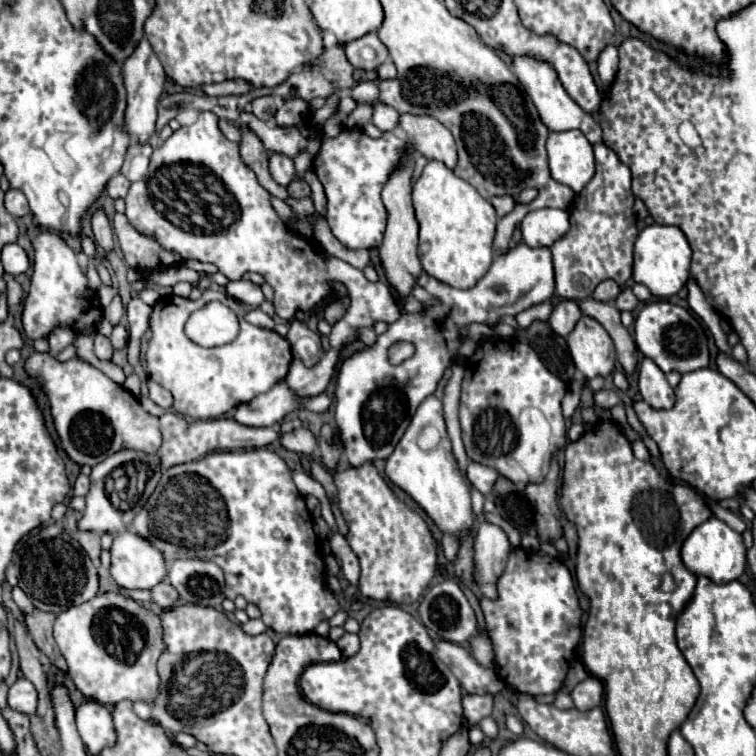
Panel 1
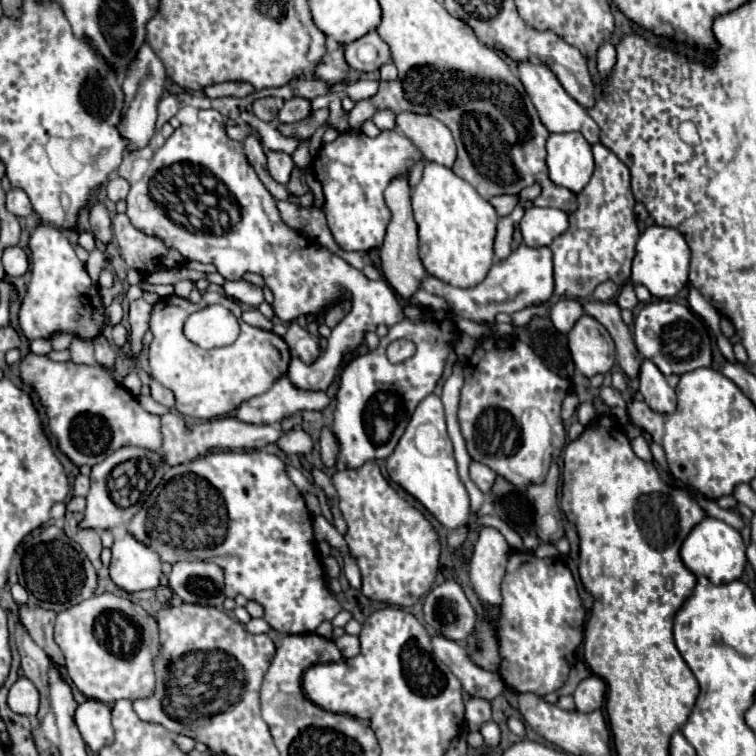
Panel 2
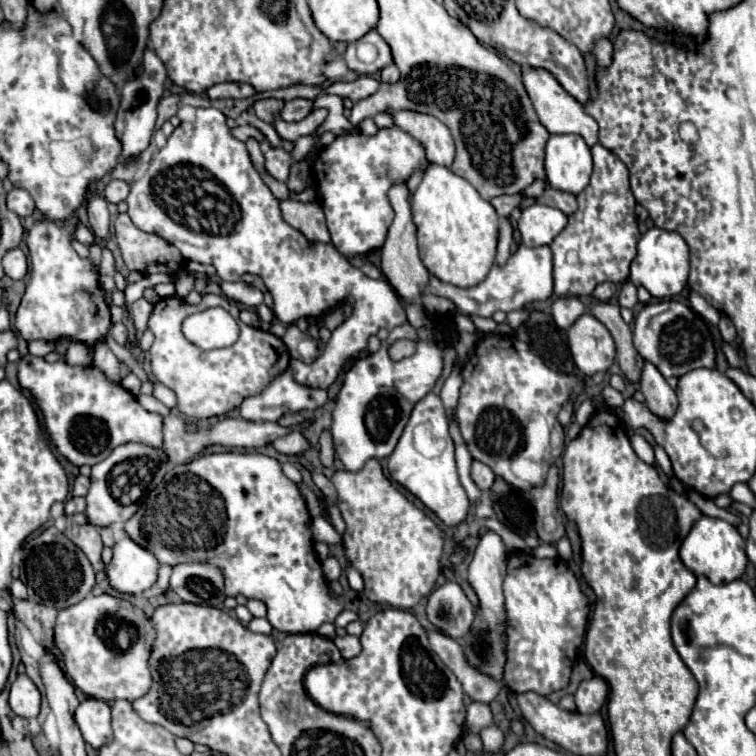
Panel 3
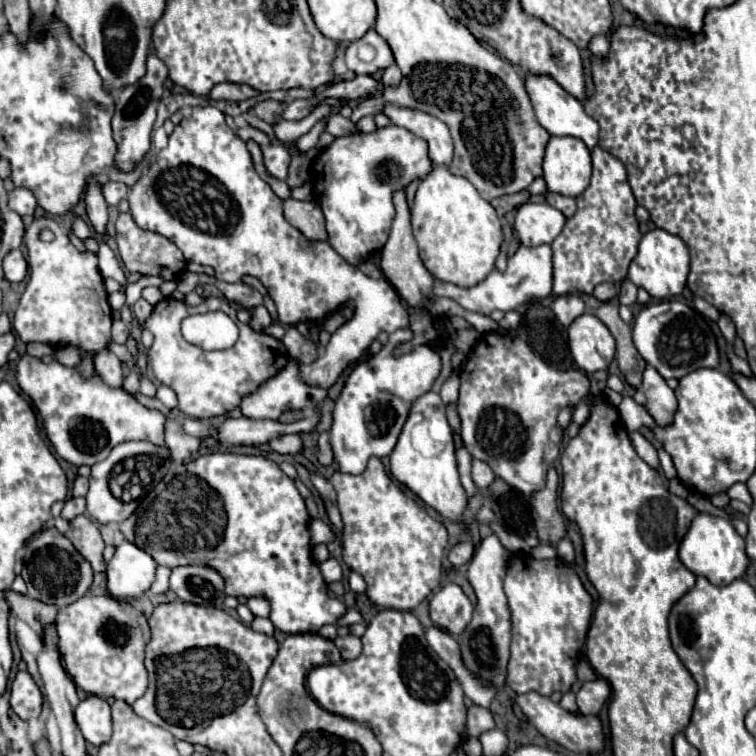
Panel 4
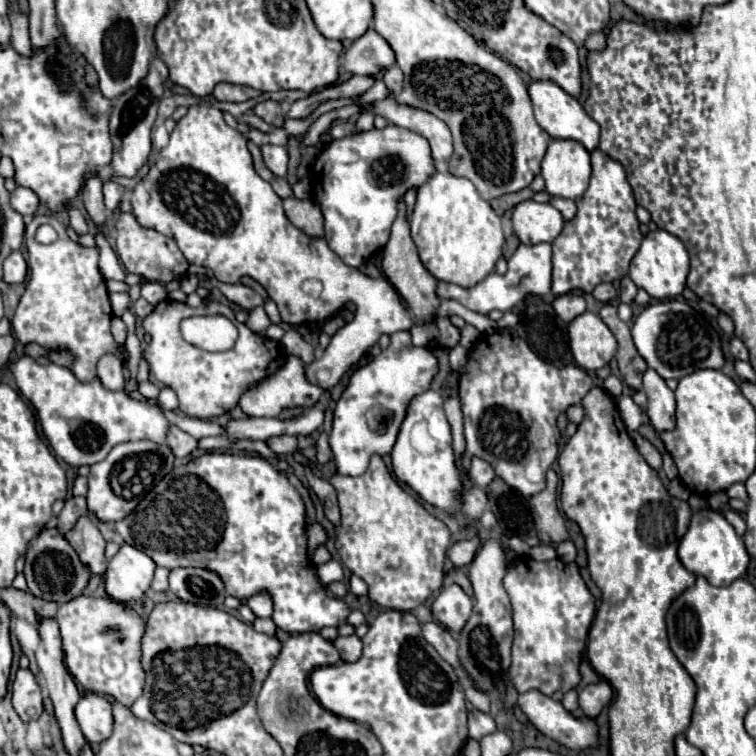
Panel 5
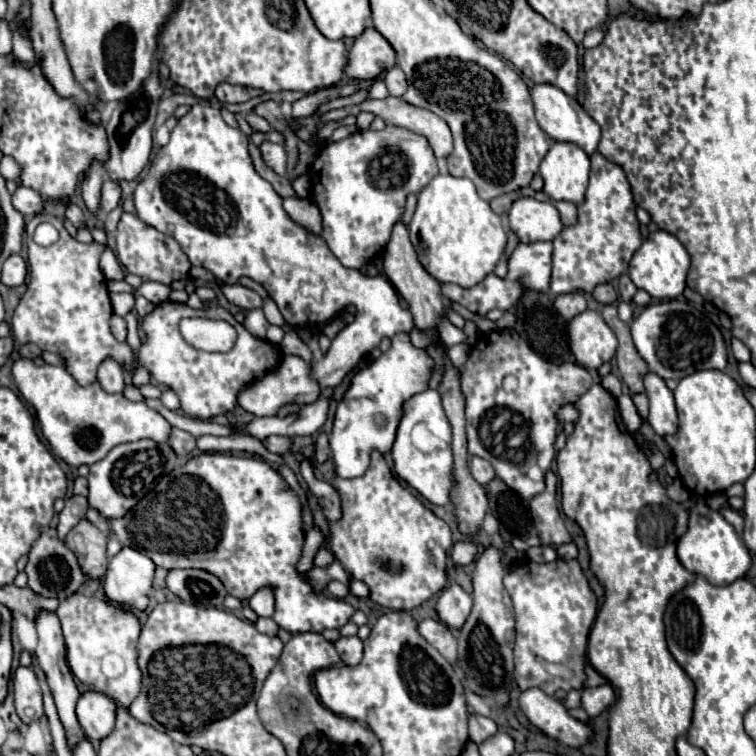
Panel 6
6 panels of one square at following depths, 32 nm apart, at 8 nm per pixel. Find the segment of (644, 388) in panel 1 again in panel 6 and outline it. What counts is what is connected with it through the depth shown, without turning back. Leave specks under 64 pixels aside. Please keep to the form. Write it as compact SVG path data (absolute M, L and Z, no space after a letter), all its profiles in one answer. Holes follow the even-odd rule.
M648 372L644 376L644 388L646 396L650 400L650 414L648 424L656 430L656 434L672 434L678 430L678 418L676 418L676 404L674 394L666 386L666 382L658 376Z

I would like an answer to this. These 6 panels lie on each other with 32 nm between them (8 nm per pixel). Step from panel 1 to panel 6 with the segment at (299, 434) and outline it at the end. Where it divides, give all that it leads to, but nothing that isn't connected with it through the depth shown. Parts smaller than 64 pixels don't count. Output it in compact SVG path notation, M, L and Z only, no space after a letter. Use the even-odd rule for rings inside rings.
M272 436L272 438L266 438L264 440L264 446L270 450L270 452L274 452L274 454L286 454L286 452L290 452L290 448L292 448L292 438L288 438L288 436Z

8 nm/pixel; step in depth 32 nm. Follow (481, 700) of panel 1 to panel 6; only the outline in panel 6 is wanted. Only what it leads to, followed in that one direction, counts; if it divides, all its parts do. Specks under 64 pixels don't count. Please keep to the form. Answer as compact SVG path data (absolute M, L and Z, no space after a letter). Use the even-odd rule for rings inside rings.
M470 714L470 718L468 718L468 734L470 734L472 742L480 744L482 740L486 740L488 736L492 736L496 732L498 732L498 728L492 722L492 718L486 718L486 716L480 716L480 714Z

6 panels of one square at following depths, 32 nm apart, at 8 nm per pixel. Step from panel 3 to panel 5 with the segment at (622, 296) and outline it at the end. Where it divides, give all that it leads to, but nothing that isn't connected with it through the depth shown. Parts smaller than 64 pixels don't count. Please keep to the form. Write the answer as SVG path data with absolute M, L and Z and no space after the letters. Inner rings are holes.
M624 276L622 282L620 282L620 302L624 302L624 304L632 304L634 298L636 298L636 292L638 292L636 284L634 284L628 276Z

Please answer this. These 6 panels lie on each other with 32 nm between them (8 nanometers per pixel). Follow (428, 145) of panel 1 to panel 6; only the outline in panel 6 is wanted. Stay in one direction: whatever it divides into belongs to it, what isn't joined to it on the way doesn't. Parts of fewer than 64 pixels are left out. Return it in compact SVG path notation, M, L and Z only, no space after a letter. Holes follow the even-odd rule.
M388 96L384 100L366 100L368 112L384 118L386 124L394 124L424 136L438 160L444 160L452 154L452 134L448 124L432 114L430 110L412 106L408 102L400 102L400 98Z

